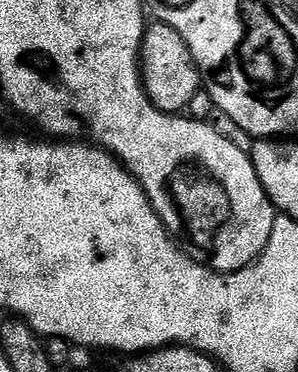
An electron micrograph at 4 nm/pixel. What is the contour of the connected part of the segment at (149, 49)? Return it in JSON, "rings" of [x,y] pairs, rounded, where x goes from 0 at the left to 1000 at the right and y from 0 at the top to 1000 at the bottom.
{"rings":[[[540,59],[500,67],[487,78],[483,105],[470,121],[470,183],[483,250],[547,306],[614,298],[604,293],[641,280],[658,239],[668,245],[678,231],[671,185],[624,129],[624,108],[611,108],[611,97],[584,86],[584,75]]]}

